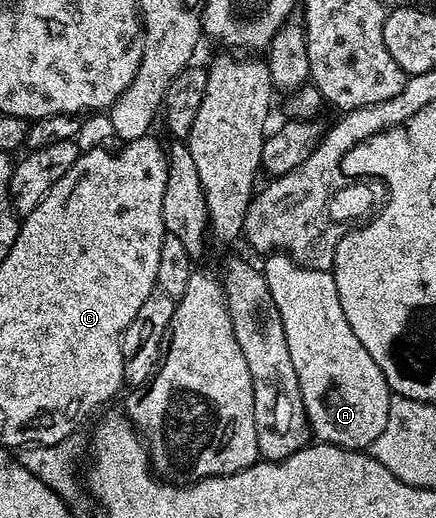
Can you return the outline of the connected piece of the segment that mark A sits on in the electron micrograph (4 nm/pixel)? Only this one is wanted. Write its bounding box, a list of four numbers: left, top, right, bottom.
[262,252,394,451]

